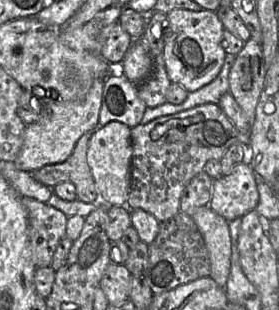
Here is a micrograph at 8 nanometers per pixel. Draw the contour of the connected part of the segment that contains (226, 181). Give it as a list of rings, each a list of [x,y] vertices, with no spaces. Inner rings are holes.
[[[241,162],[230,174],[214,179],[208,206],[228,222],[256,210],[258,203],[255,172],[250,165]]]

